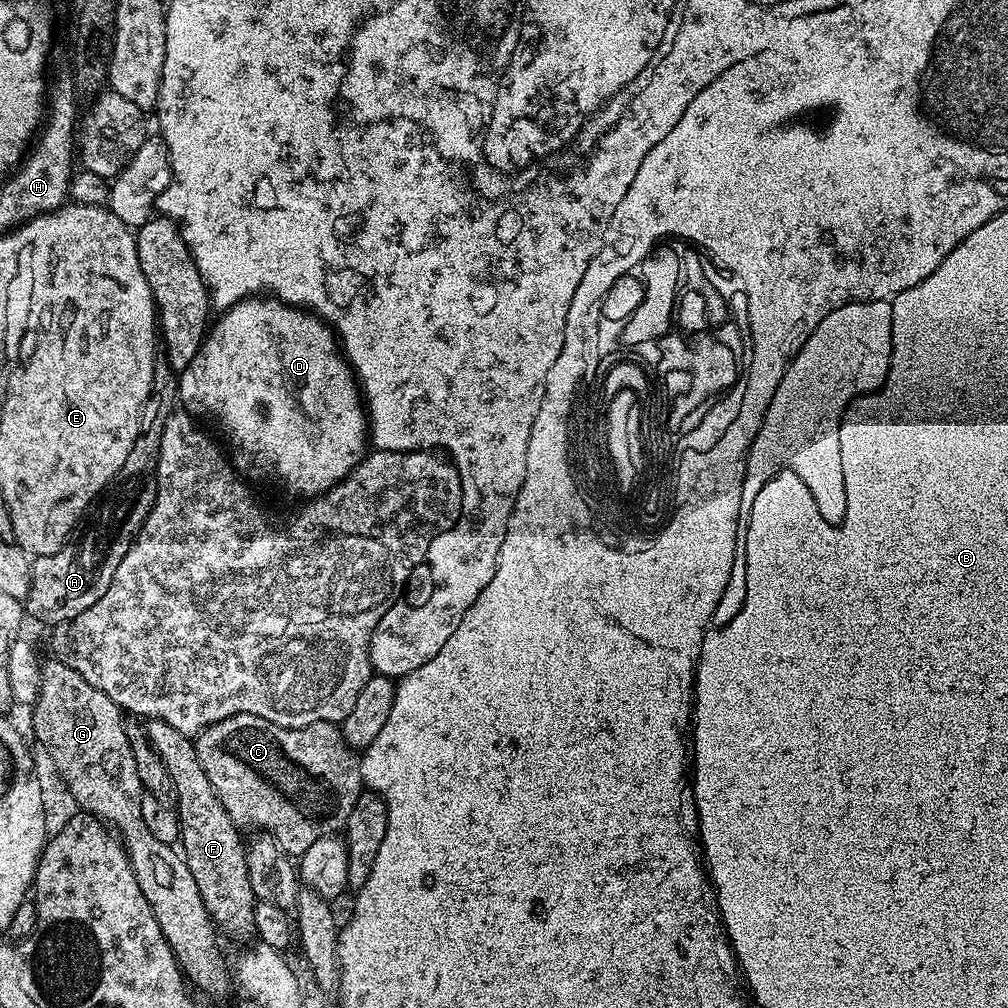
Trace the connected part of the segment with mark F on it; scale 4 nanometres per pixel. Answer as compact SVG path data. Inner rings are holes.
M148 720L146 731L153 750L161 756L176 787L177 800L174 808L180 817L180 840L182 845L184 844L182 855L190 866L190 874L194 874L194 882L198 882L198 894L202 894L202 902L212 915L212 923L223 935L225 932L226 935L237 936L240 940L246 939L248 935L251 937L256 931L254 910L258 901L250 886L250 874L246 866L246 844L243 839L240 841L241 829L237 828L230 814L226 814L214 786L210 786L210 778L206 778L206 770L202 770L202 762L198 760L193 737L174 730L174 726L161 720Z

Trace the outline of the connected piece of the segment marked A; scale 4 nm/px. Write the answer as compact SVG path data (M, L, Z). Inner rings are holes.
M157 423L149 428L147 425L141 431L126 462L106 489L106 495L103 497L104 508L97 510L96 524L105 528L112 537L101 548L92 548L92 528L84 522L75 529L74 538L69 539L53 556L37 556L32 560L30 594L26 601L29 617L33 616L49 626L67 624L69 620L82 614L82 610L90 610L90 606L94 606L94 602L98 602L98 598L106 594L114 578L114 570L118 570L118 562L126 558L126 550L130 550L136 540L136 535L156 500L156 463L160 453L160 430L161 425Z

